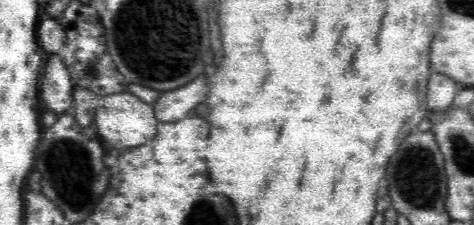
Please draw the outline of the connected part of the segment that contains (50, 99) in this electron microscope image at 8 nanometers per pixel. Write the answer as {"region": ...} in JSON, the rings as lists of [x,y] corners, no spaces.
{"region":[[[49,55],[49,66],[41,82],[41,100],[47,108],[61,115],[72,111],[74,86],[69,69],[60,55]]]}

